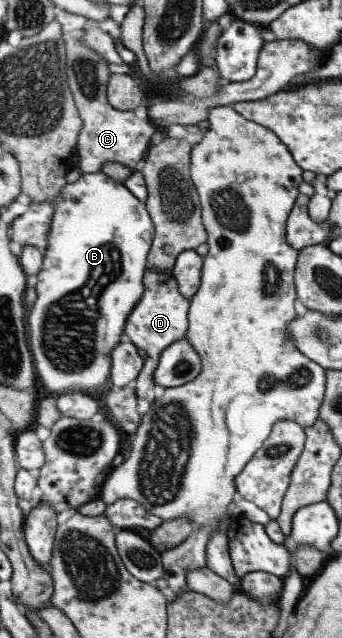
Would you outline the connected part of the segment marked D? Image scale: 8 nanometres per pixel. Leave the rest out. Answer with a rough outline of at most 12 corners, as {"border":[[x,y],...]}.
{"border":[[147,269],[122,331],[147,354],[127,385],[151,405],[161,351],[186,338],[188,300]]}

